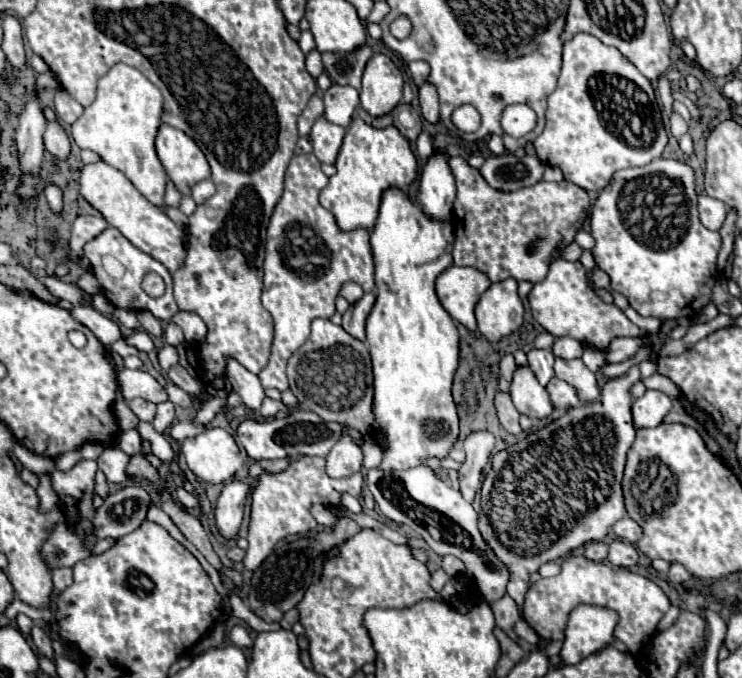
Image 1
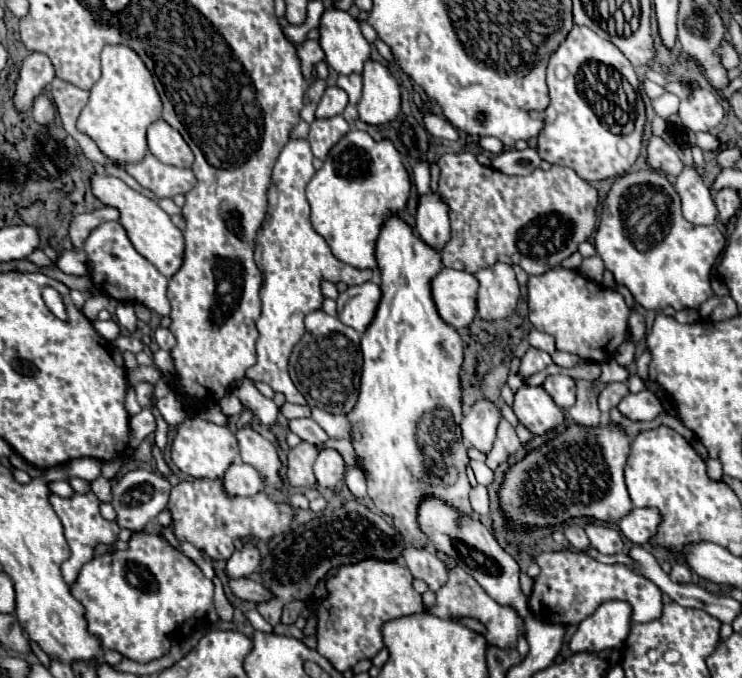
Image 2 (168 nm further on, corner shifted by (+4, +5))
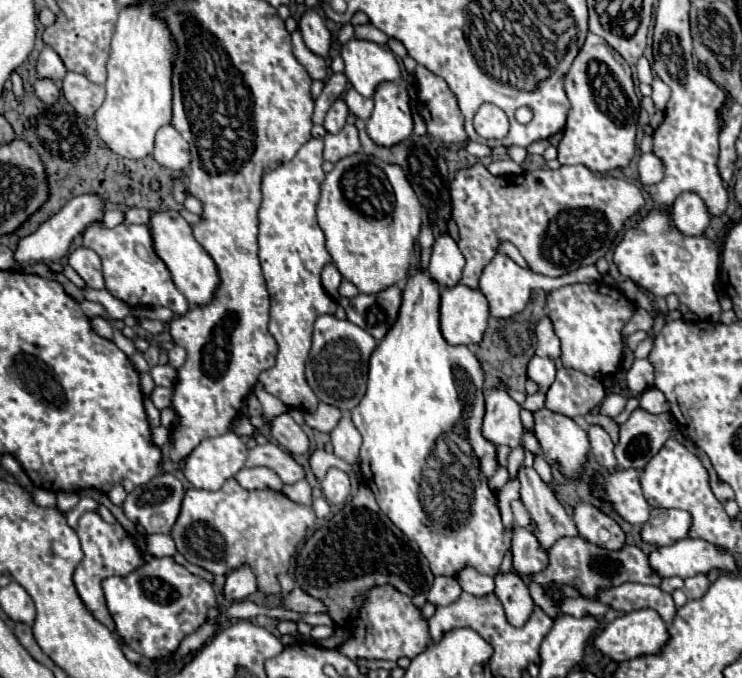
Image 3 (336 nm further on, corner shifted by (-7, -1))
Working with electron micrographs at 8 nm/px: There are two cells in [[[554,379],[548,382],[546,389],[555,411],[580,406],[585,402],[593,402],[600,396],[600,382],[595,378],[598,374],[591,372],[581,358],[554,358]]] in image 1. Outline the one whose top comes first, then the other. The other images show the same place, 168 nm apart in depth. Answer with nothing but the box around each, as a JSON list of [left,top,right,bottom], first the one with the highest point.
[[554,358,600,403],[546,379,582,411]]

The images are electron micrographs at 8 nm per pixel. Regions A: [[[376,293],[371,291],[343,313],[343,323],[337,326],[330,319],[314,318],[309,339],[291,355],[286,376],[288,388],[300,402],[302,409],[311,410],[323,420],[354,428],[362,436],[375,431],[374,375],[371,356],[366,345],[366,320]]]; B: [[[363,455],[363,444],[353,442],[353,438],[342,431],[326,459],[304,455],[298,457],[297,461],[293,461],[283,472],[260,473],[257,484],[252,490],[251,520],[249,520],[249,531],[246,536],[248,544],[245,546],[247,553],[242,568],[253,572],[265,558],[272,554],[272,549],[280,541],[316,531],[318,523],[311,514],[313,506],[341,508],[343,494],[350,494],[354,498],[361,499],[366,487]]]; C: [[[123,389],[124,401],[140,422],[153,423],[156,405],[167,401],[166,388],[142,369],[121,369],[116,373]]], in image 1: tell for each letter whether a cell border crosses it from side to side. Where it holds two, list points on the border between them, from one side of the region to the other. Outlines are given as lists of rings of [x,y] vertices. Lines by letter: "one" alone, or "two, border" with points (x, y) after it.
A: two, border (340, 326), (349, 334), (365, 343)
B: two, border (326, 459), (325, 471), (333, 478), (347, 477), (356, 471), (362, 471)
C: two, border (126, 401), (132, 397), (142, 397), (156, 404)

